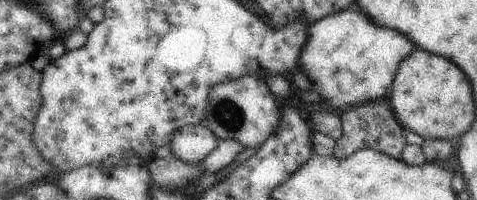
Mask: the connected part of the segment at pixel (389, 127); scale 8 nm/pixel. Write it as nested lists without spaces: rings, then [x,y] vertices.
[[[371,102],[350,107],[340,113],[344,134],[336,140],[333,157],[348,159],[350,155],[360,151],[360,149],[375,148],[379,153],[386,153],[390,157],[401,159],[404,145],[406,145],[403,128],[398,119],[393,115],[392,109],[382,105],[382,103]]]

